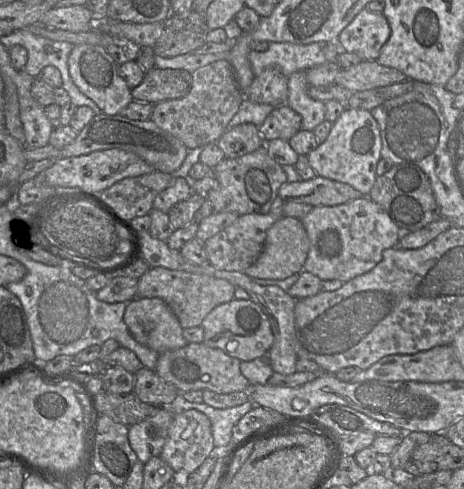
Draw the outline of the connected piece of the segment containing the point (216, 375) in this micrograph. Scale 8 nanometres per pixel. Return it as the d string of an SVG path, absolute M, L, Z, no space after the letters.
M187 343L184 347L160 353L155 372L179 391L210 390L219 394L244 392L251 383L240 371L241 361L218 348L202 343Z

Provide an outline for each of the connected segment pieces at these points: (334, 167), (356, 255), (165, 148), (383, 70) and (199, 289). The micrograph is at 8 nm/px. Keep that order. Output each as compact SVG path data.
M346 107L333 123L327 139L307 155L316 175L347 183L368 196L376 178L376 166L381 159L379 126L371 112Z
M360 197L335 206L316 206L301 219L309 237L309 251L303 271L314 274L322 281L339 280L343 283L373 269L382 259L383 251L396 247L399 227L386 211L368 197Z
M100 112L78 132L72 143L60 149L60 155L71 157L108 149L133 152L152 165L155 170L165 173L174 173L178 170L189 151L180 140L159 128L151 119L134 120L121 114L109 115Z
M362 60L337 74L334 83L354 92L361 92L376 87L389 86L405 81L405 74L397 69L383 66L376 60Z
M151 267L138 279L136 298L162 299L185 329L201 326L215 307L234 299L234 291L235 286L225 279L164 267Z

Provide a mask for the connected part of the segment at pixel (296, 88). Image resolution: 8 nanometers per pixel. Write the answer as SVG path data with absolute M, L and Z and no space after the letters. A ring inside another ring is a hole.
M297 71L288 79L286 104L302 118L302 129L313 131L325 119L325 103L315 100L308 94L309 83L306 71Z

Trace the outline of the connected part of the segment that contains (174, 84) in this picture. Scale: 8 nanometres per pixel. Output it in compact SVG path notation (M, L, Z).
M158 68L146 71L143 81L131 89L133 99L156 104L186 96L192 87L192 74L184 69Z

